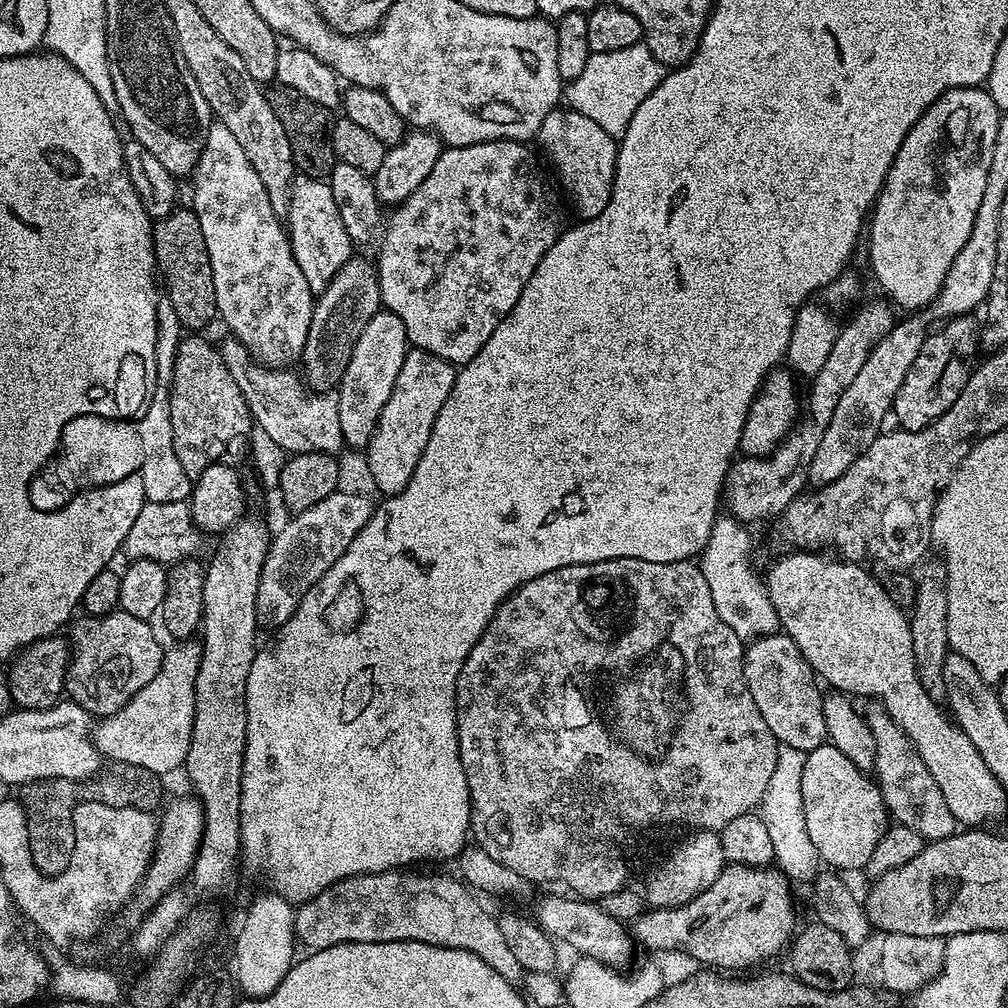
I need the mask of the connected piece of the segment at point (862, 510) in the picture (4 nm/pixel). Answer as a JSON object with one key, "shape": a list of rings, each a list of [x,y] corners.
{"shape":[[[993,352],[984,359],[988,360],[981,364],[979,361],[973,367],[971,378],[966,382],[962,394],[958,394],[958,402],[954,402],[954,406],[950,406],[950,410],[946,410],[946,414],[939,416],[930,426],[917,432],[899,430],[880,434],[840,478],[797,496],[795,502],[780,513],[775,521],[777,538],[784,544],[792,544],[788,546],[796,550],[832,550],[832,547],[836,547],[835,551],[844,558],[868,555],[888,568],[915,569],[929,555],[928,548],[933,547],[932,519],[940,493],[952,481],[953,474],[972,445],[1002,430],[1000,356]]]}

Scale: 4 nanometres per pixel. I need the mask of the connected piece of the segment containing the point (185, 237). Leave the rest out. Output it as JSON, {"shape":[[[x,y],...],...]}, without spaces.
{"shape":[[[178,206],[170,216],[155,221],[152,226],[152,249],[156,255],[157,269],[162,273],[162,288],[166,299],[174,306],[178,322],[184,330],[204,330],[208,323],[217,319],[216,295],[214,294],[214,270],[210,270],[210,250],[206,250],[206,238],[202,226],[191,207]]]}

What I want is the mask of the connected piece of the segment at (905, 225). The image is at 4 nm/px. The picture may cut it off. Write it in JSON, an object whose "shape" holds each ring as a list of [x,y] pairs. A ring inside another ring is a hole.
{"shape":[[[983,87],[955,88],[939,96],[924,111],[922,118],[914,122],[910,134],[906,134],[886,174],[880,195],[876,197],[870,213],[870,227],[866,232],[872,276],[885,292],[881,293],[897,309],[905,308],[905,313],[913,314],[927,307],[946,281],[947,271],[959,250],[966,245],[982,194],[985,193],[986,176],[990,171],[1001,115],[1002,109]]]}

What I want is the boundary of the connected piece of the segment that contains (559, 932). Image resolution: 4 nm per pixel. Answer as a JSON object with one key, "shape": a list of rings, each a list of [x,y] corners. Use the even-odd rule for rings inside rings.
{"shape":[[[544,896],[537,902],[534,920],[540,928],[548,933],[553,941],[561,945],[569,944],[576,954],[592,956],[611,966],[622,966],[620,964],[626,963],[632,956],[634,941],[625,925],[604,912],[597,903],[568,896]]]}

